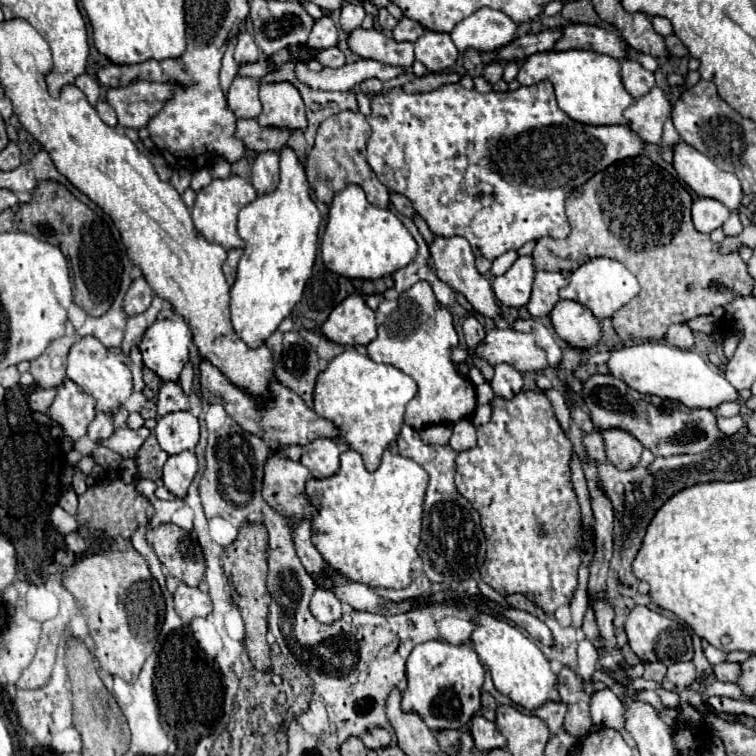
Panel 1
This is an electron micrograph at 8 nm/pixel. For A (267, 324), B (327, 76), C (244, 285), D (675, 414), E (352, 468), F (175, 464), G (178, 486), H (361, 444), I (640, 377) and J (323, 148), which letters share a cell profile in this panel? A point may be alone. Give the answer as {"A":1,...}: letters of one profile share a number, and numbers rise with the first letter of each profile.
{"A":1,"B":2,"C":1,"D":3,"E":4,"F":5,"G":5,"H":6,"I":7,"J":8}

